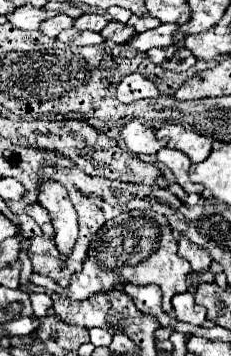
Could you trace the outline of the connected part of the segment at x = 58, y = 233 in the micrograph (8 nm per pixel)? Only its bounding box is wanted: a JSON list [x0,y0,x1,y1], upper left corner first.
[39,181,77,259]

